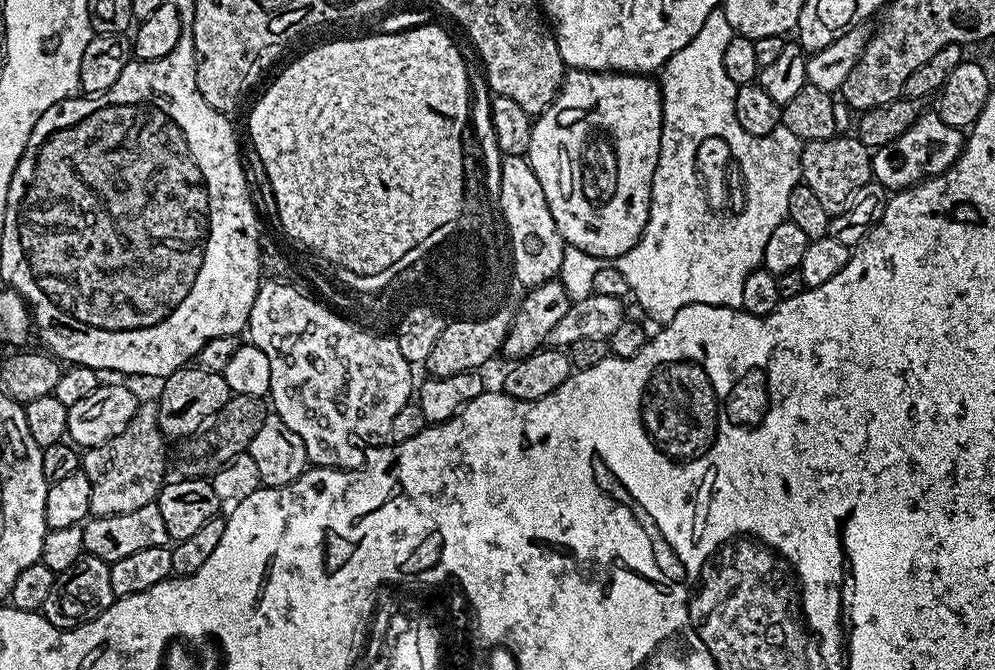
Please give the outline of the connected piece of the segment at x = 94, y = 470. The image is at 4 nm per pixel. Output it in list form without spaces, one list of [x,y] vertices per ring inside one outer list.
[[[141,403],[122,434],[87,449],[82,456],[82,470],[90,478],[91,515],[130,514],[138,506],[153,503],[166,483],[164,444],[166,437],[160,432],[157,405]]]

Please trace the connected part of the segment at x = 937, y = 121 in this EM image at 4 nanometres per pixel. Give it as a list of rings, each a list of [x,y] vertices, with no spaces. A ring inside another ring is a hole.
[[[921,114],[914,126],[910,126],[910,130],[902,134],[902,138],[872,152],[872,175],[875,183],[895,194],[905,188],[913,188],[924,180],[930,180],[933,176],[940,176],[955,164],[960,153],[964,151],[965,139],[965,133],[961,129],[946,126],[940,116]]]

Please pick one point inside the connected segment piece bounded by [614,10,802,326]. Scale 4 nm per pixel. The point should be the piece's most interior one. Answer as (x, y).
(686, 255)

